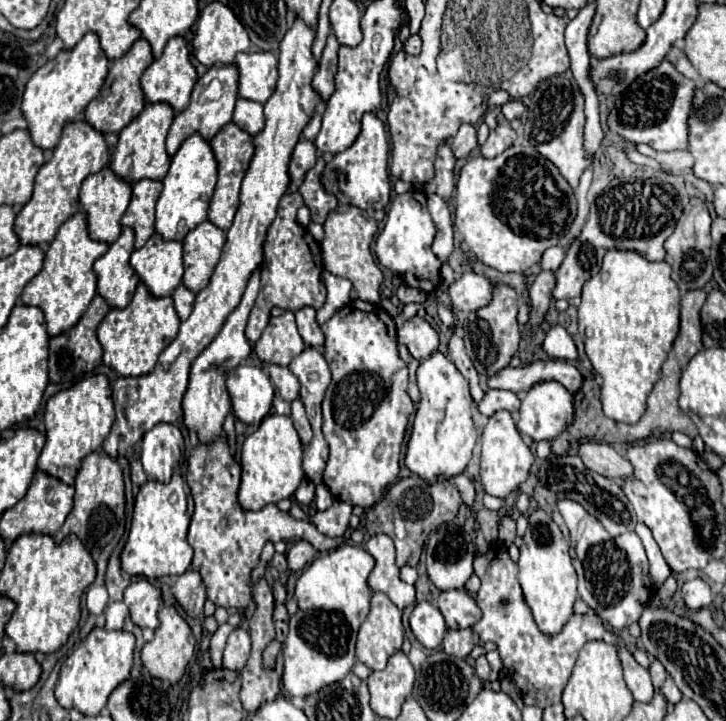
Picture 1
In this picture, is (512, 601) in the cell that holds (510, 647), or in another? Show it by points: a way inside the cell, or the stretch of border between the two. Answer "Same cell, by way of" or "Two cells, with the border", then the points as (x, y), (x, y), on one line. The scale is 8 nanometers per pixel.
Same cell, by way of (516, 625)

